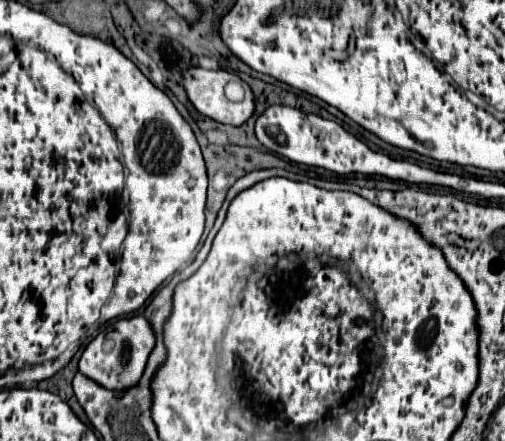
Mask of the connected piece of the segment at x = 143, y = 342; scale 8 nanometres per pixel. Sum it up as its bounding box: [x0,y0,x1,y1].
[80,314,154,390]

